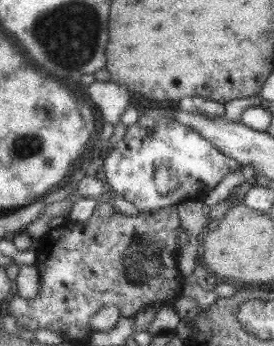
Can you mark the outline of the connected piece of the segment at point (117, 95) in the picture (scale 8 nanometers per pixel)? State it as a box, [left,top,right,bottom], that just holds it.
[86,82,130,126]

